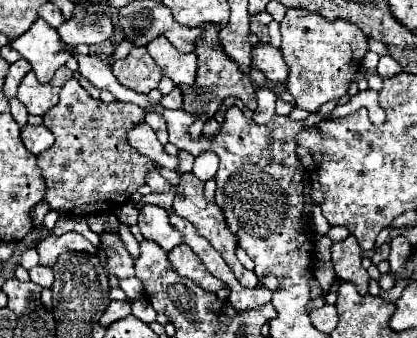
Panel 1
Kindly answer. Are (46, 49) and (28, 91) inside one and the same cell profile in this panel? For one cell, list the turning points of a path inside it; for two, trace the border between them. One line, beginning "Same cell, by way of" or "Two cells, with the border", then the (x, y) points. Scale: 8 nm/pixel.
Two cells, with the border (32, 70), (37, 79), (45, 84), (49, 83), (56, 75), (56, 72), (65, 66)

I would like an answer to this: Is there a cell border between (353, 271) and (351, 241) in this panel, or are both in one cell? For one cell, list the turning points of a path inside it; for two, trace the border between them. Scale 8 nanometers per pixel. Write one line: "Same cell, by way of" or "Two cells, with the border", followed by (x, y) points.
Same cell, by way of (347, 256)

